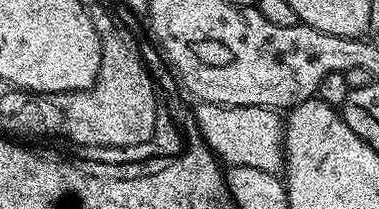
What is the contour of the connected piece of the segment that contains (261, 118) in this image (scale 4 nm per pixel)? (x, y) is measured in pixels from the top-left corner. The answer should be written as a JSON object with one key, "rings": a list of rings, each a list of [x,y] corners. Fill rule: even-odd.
{"rings":[[[201,101],[195,105],[194,126],[208,148],[227,165],[254,166],[267,172],[279,173],[283,167],[283,119],[269,108],[226,107]]]}

